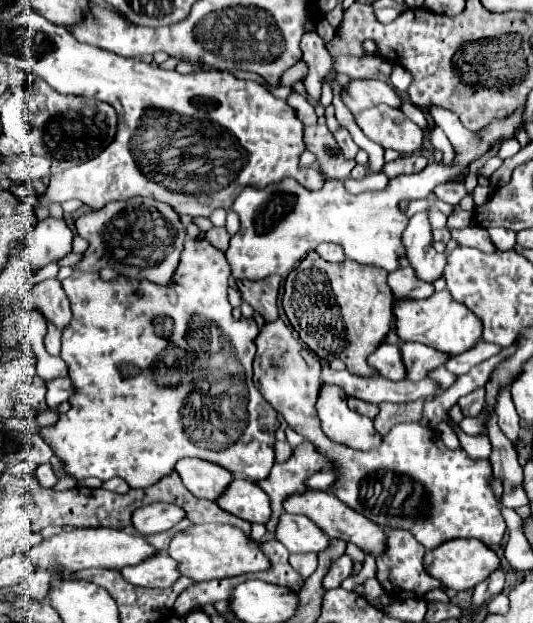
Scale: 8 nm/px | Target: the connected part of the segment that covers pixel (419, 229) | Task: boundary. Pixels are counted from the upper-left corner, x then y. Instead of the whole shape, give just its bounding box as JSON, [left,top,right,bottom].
[403,212,447,282]

